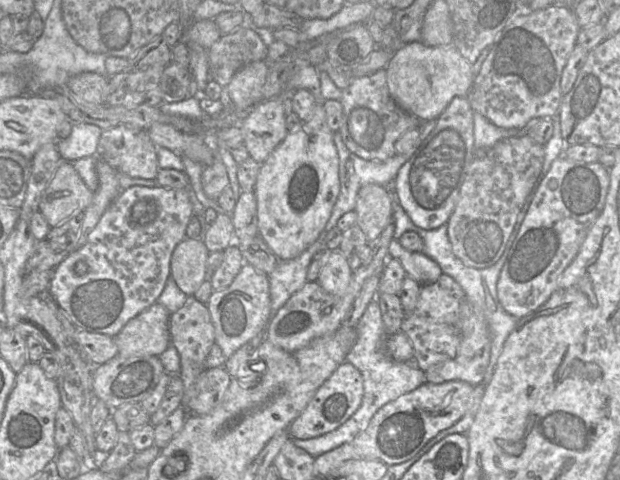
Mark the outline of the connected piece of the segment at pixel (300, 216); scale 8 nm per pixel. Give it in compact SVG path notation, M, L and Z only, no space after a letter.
M303 66L297 68L290 76L285 92L306 89L316 98L316 105L309 119L302 121L296 131L288 133L261 164L252 190L257 202L258 234L280 261L297 257L317 240L325 229L340 192L339 157L334 143L334 133L326 121L319 74L318 68Z

